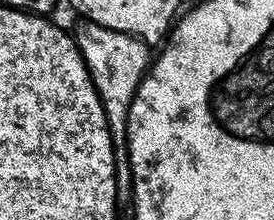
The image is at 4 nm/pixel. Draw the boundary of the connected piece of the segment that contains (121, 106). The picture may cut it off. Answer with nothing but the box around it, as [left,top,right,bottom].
[72,19,152,201]

